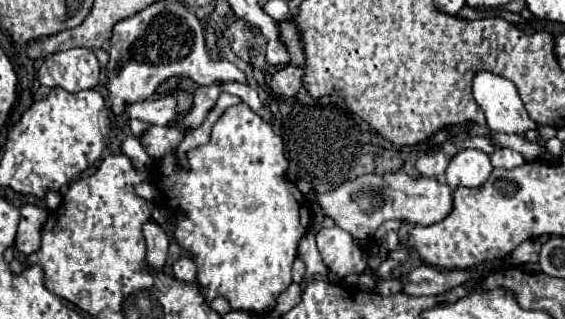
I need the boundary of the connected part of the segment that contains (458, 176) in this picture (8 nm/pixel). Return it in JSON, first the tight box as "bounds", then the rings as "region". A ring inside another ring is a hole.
{"bounds":[445,149,493,191],"region":[[[465,149],[465,151],[459,151],[451,159],[451,163],[445,171],[445,179],[453,191],[459,187],[471,189],[471,187],[483,185],[489,179],[491,171],[493,171],[493,167],[491,167],[487,153]]]}

